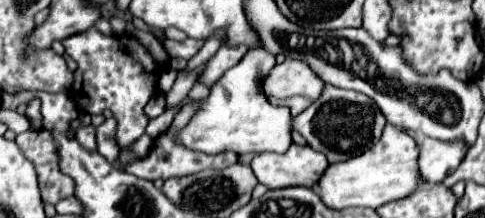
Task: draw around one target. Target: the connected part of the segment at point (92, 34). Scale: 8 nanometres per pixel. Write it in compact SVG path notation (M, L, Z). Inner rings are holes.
M88 29L84 33L66 37L62 45L78 65L70 87L76 107L88 115L100 115L104 109L110 109L118 119L116 139L120 147L130 147L146 131L148 117L144 115L144 105L156 93L156 83L162 69L138 41L136 47L130 49L118 37L106 37L98 29Z

